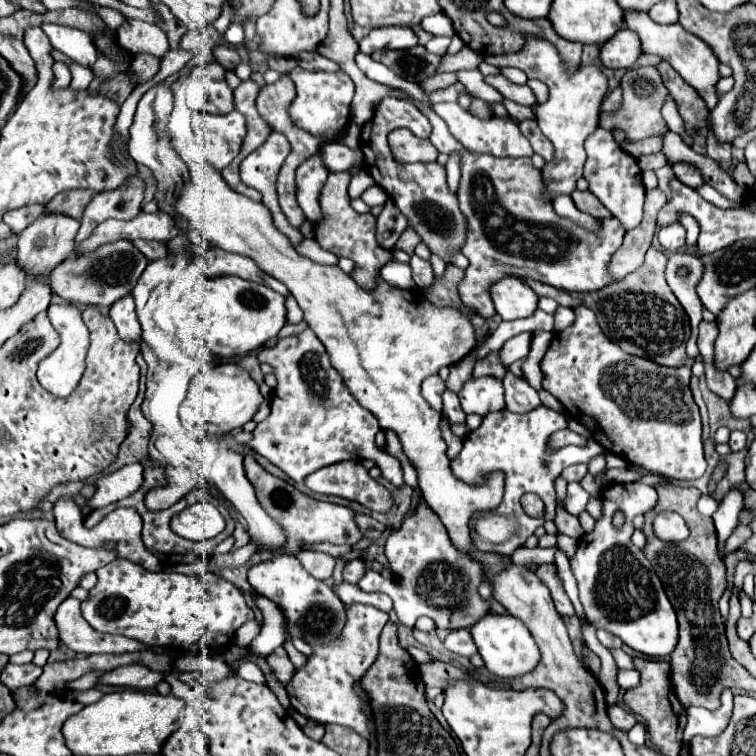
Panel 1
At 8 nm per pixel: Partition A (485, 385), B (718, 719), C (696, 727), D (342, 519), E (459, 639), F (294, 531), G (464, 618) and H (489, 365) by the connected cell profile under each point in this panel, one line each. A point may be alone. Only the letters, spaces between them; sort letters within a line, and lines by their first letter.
A
B C
D F
E
G
H

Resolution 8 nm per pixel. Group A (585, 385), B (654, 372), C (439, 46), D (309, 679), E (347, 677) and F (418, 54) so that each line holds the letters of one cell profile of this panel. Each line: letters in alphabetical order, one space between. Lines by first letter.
A B
C
D E
F

